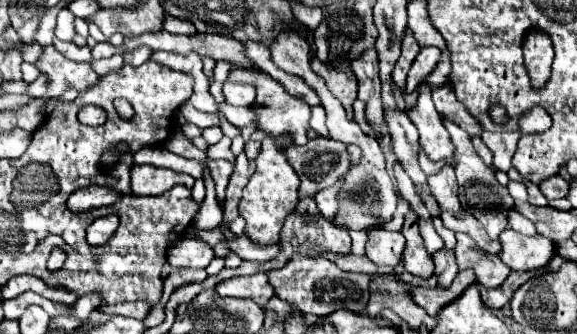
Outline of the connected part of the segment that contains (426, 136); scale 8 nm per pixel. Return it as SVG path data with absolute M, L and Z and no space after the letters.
M428 87L420 89L418 103L412 111L408 111L408 117L420 131L420 145L426 151L426 155L432 161L446 161L446 165L454 167L456 159L454 159L452 139L448 135L448 129L442 123L440 113L432 103Z

